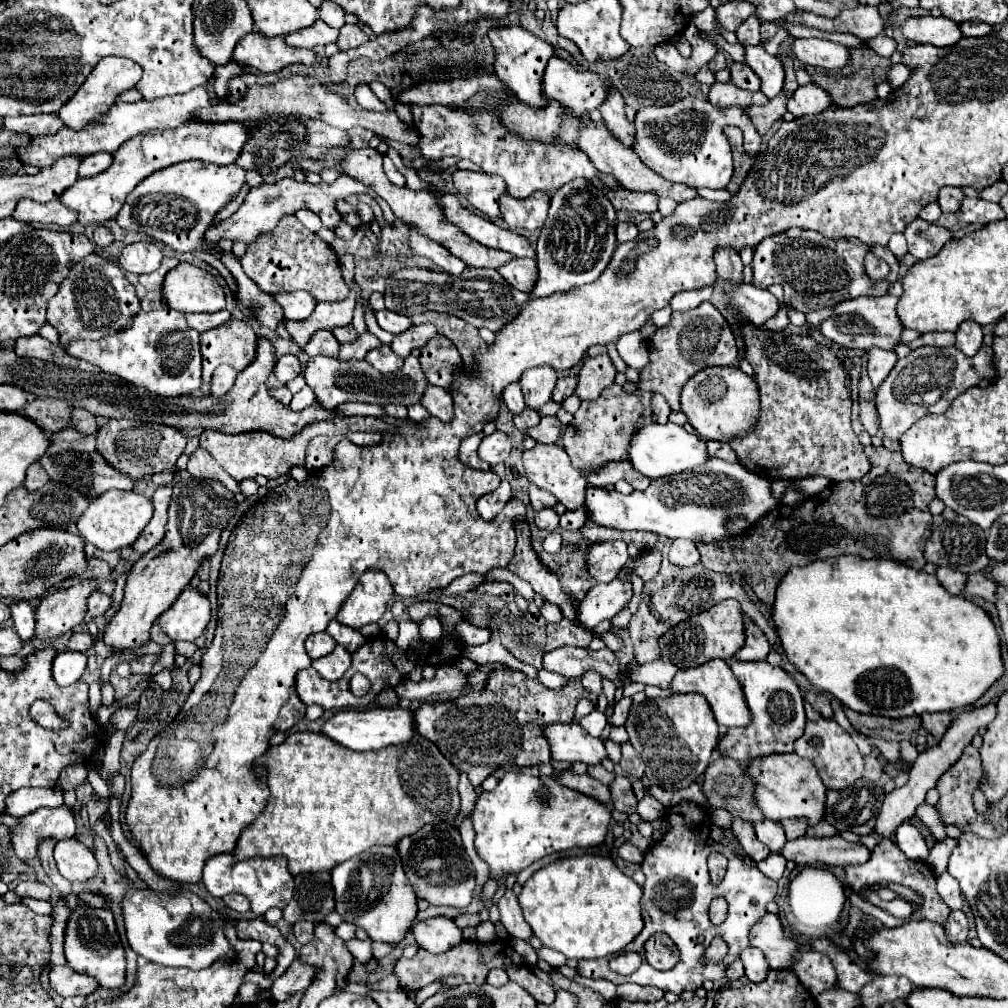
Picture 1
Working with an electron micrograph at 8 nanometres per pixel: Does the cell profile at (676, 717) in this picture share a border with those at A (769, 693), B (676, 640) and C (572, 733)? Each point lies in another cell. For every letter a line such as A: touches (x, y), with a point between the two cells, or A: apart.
A: touches (716, 746)
B: apart
C: apart

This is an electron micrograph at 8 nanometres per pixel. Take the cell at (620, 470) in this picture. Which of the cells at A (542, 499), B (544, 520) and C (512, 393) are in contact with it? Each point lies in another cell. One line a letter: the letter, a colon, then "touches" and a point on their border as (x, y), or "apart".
A: apart
B: apart
C: apart

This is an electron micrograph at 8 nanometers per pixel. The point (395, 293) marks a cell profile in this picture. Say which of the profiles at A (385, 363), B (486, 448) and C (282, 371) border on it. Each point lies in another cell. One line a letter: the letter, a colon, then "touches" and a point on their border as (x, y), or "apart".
A: apart
B: apart
C: apart

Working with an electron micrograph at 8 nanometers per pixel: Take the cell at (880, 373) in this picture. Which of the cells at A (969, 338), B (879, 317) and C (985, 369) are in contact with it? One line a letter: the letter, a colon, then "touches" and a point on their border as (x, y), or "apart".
A: apart
B: touches (881, 348)
C: touches (888, 374)

